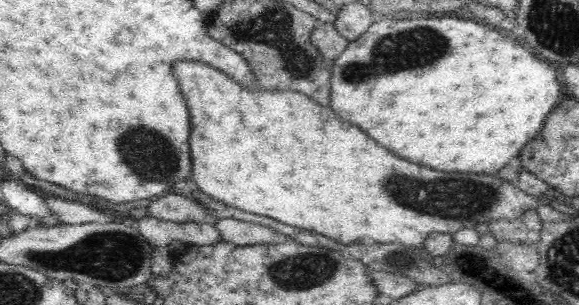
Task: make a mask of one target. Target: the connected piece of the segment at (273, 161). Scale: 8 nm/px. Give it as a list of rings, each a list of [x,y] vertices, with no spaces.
[[[175,60],[171,69],[179,89],[185,97],[187,109],[189,109],[189,121],[191,121],[191,135],[189,135],[189,155],[191,155],[191,175],[190,178],[207,195],[213,199],[222,201],[228,206],[237,207],[239,210],[264,215],[286,223],[287,225],[310,230],[314,233],[320,233],[338,242],[348,245],[357,237],[371,237],[379,243],[387,241],[399,241],[403,245],[423,245],[429,231],[449,231],[454,234],[455,231],[462,229],[475,229],[477,223],[488,223],[488,221],[497,218],[516,218],[525,210],[537,208],[541,205],[547,205],[539,197],[529,195],[523,191],[515,182],[497,179],[493,175],[475,174],[475,173],[443,173],[443,171],[431,171],[427,167],[419,167],[415,163],[409,163],[405,159],[399,159],[391,155],[385,147],[377,145],[373,139],[367,139],[363,131],[353,127],[351,123],[341,121],[330,106],[324,106],[310,97],[295,91],[272,91],[271,89],[259,88],[255,83],[242,84],[236,81],[232,75],[217,69],[215,66],[203,63],[197,60]]]

